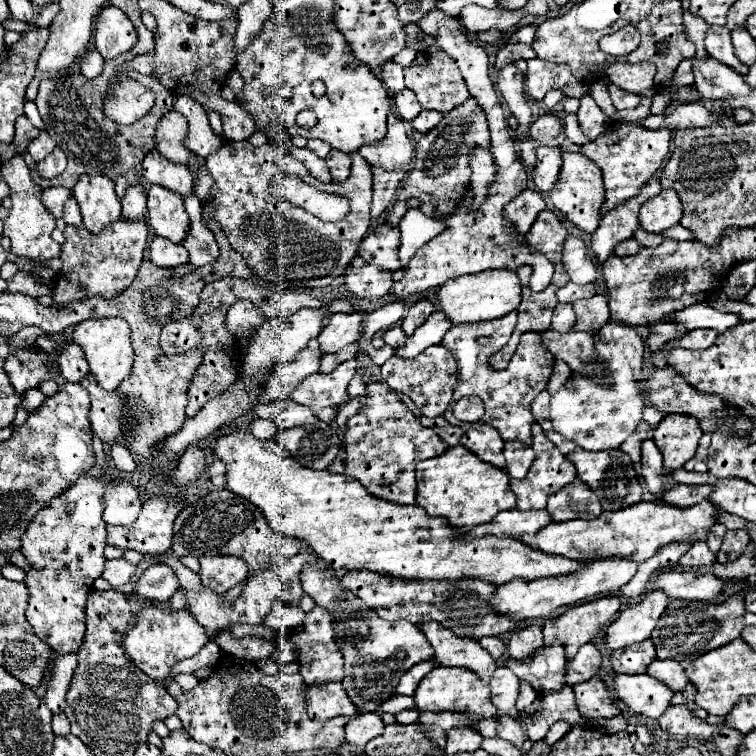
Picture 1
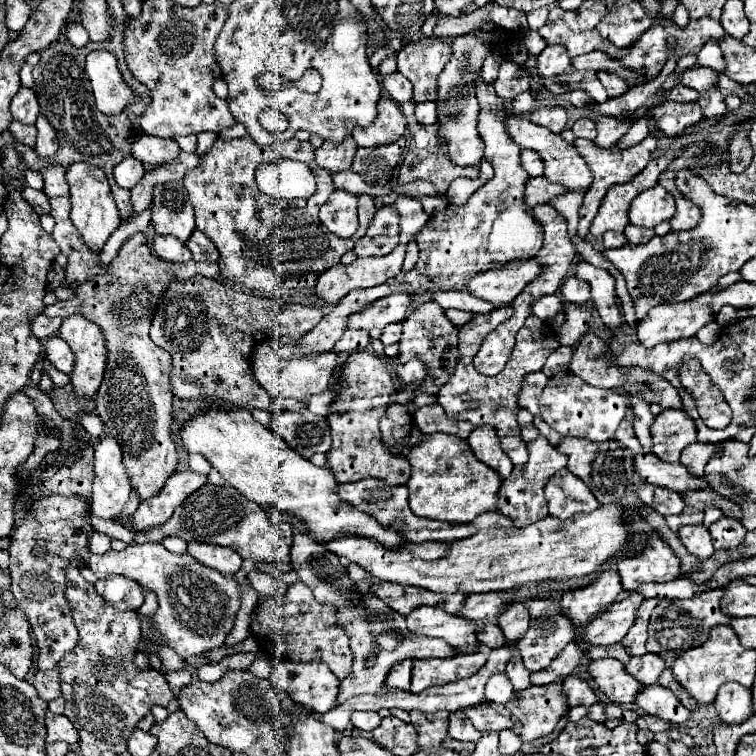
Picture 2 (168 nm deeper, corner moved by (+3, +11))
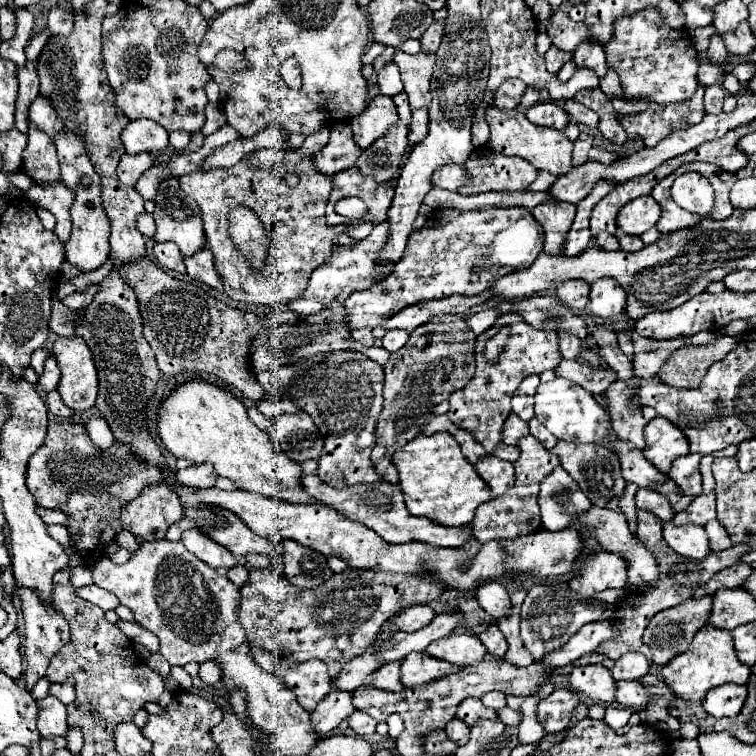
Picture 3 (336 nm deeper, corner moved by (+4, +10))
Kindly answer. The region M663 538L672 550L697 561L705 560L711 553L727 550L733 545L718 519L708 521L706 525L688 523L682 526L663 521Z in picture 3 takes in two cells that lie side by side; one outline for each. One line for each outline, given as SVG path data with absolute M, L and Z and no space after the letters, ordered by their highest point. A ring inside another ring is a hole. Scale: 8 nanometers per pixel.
M718 519L708 521L706 525L704 525L704 529L706 529L709 538L709 545L710 549L712 549L712 553L717 553L732 547L732 540L729 538L729 534L726 529L724 529L724 526L720 525Z
M663 521L663 538L672 550L691 560L702 561L712 553L704 525L674 526L672 522Z

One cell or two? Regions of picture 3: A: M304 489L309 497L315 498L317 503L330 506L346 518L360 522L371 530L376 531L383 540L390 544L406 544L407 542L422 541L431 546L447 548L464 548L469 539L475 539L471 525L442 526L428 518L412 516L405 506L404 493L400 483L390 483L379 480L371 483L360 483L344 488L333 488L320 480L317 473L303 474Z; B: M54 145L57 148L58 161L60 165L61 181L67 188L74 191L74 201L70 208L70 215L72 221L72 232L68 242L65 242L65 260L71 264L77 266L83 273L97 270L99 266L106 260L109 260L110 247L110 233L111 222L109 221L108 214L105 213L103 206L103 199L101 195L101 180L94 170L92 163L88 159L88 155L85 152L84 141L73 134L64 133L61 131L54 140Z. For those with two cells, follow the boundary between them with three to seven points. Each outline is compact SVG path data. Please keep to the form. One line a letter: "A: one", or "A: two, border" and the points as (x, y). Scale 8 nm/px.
A: one
B: one

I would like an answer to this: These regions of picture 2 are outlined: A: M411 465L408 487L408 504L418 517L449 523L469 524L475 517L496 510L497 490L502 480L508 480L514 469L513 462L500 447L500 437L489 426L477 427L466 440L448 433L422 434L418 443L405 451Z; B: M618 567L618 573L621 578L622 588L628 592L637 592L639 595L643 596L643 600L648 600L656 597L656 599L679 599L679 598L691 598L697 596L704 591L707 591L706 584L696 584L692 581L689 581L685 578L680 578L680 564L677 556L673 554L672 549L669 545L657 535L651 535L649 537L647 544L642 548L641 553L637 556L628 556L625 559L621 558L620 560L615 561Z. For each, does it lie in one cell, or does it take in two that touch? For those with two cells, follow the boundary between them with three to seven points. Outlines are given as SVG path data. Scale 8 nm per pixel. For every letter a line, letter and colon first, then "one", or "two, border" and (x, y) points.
A: two, border (466, 440), (473, 455), (490, 467), (502, 479)
B: two, border (679, 578), (677, 577), (666, 582), (645, 582), (640, 584), (634, 591)

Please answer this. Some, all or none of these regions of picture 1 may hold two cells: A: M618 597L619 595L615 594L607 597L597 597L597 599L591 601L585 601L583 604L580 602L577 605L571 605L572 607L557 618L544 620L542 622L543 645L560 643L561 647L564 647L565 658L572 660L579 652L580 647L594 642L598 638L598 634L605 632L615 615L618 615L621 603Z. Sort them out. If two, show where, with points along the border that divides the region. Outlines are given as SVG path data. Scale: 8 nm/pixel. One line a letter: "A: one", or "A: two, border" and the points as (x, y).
A: one

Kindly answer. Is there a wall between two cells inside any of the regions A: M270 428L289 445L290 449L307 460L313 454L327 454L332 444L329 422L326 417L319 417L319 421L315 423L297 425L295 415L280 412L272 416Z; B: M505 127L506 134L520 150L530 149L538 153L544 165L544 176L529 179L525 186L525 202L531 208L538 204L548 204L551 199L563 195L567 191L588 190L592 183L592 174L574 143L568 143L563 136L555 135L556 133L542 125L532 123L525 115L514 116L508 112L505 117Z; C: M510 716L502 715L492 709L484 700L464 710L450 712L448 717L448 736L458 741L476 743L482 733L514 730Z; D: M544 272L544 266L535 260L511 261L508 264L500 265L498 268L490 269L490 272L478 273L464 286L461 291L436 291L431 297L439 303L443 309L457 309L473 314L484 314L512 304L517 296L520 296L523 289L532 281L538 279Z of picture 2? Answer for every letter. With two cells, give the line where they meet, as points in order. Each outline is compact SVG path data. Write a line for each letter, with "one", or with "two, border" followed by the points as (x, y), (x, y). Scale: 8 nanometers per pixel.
A: one
B: two, border (544, 175), (548, 180), (562, 184), (568, 190)
C: two, border (464, 710), (464, 714), (473, 726), (482, 732)
D: two, border (464, 290), (488, 301), (495, 308)

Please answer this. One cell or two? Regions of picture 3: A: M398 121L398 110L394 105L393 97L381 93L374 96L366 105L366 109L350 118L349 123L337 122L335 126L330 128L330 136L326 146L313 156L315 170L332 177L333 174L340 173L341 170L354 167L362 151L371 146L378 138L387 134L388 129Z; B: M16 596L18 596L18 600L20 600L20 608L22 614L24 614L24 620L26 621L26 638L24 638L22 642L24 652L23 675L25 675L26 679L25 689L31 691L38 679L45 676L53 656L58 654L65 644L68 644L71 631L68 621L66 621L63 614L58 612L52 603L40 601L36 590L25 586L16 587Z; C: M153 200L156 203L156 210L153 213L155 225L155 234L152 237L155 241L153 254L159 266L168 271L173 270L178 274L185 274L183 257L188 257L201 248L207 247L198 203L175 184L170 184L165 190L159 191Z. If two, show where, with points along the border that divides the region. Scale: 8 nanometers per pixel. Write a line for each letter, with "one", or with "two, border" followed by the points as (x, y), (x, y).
A: two, border (349, 123), (353, 140), (363, 150)
B: one
C: two, border (155, 243), (172, 241), (183, 256)

